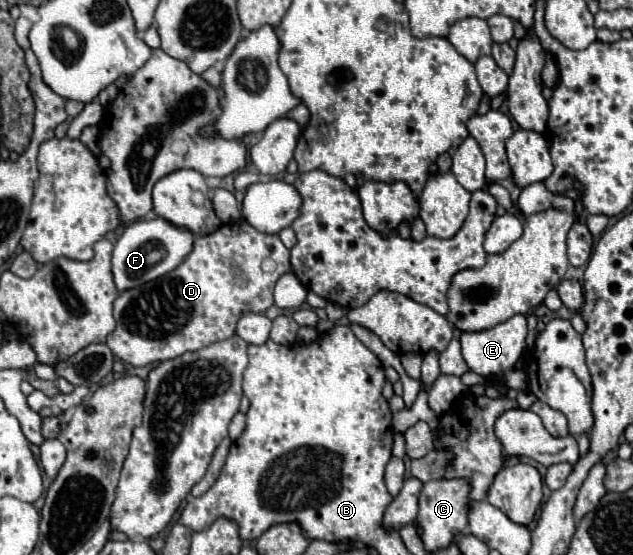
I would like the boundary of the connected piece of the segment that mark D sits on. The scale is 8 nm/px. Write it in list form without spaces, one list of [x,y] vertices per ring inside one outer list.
[[[245,220],[223,224],[211,234],[197,236],[193,252],[173,272],[143,286],[129,288],[115,298],[113,316],[117,328],[107,336],[107,346],[131,366],[147,366],[227,340],[235,334],[235,324],[241,314],[265,312],[273,306],[273,286],[285,272],[291,272],[289,250],[277,234],[263,234]]]

